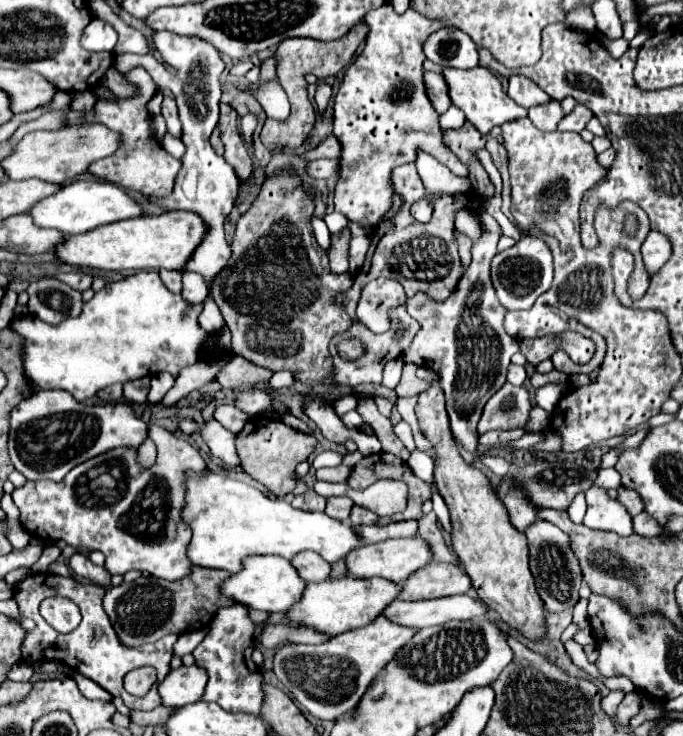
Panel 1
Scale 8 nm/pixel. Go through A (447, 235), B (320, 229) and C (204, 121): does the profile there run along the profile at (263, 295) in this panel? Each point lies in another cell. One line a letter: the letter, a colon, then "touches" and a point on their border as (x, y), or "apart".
A: touches (341, 303)
B: touches (315, 238)
C: touches (223, 268)

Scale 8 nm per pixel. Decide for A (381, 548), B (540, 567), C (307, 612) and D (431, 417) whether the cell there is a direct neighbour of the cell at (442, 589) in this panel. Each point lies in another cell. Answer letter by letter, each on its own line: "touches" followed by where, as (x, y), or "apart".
A: touches (418, 570)
B: apart
C: touches (402, 590)
D: touches (467, 575)

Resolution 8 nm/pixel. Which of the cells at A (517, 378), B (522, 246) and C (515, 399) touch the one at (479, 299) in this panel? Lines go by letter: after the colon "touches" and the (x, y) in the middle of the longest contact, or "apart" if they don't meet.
A: touches (507, 371)
B: touches (493, 286)
C: touches (483, 408)

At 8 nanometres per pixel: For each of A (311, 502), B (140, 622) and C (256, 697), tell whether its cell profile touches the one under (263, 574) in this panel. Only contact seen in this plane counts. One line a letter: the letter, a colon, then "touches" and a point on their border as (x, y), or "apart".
A: apart
B: touches (223, 592)
C: touches (241, 603)

